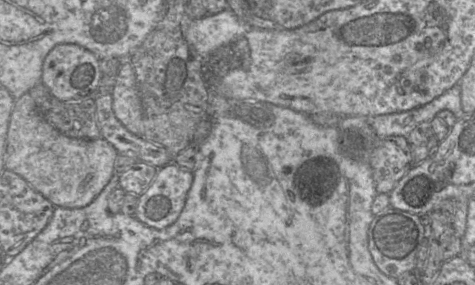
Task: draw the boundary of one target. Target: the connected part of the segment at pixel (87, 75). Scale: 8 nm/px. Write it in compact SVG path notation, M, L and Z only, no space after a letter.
M73 43L54 46L46 55L42 65L41 83L61 101L71 101L95 94L102 77L100 60L90 50Z

